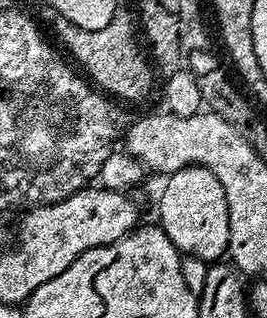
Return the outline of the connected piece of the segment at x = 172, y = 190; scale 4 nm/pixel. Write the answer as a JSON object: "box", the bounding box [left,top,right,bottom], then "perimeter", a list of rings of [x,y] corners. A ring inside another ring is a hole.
{"box":[162,166,230,260],"perimeter":[[[185,166],[165,179],[166,187],[162,190],[162,231],[170,237],[172,244],[183,255],[192,258],[218,260],[221,254],[227,253],[230,244],[230,221],[228,220],[228,200],[220,180],[205,166]]]}

